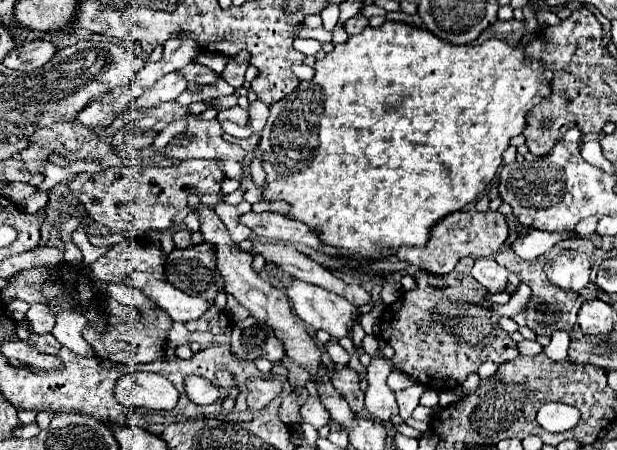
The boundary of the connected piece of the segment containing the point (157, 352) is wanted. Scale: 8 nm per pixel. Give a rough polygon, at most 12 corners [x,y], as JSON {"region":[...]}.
{"region":[[165,311],[117,319],[83,337],[97,357],[124,365],[163,359]]}

